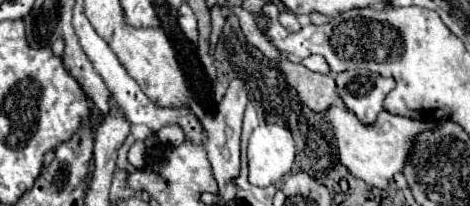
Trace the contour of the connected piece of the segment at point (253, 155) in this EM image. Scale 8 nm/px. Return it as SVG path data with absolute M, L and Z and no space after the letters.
M277 123L259 125L249 137L247 157L249 181L257 187L275 185L291 171L295 161L295 141L291 131Z

